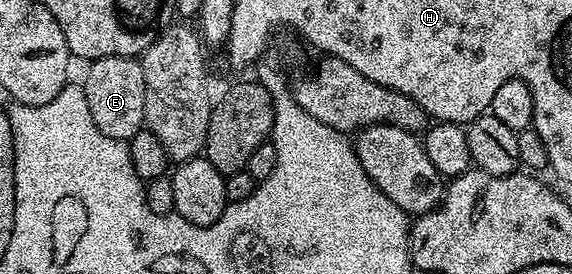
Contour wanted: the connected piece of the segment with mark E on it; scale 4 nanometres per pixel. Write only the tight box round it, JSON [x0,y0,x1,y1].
[82,56,145,142]

